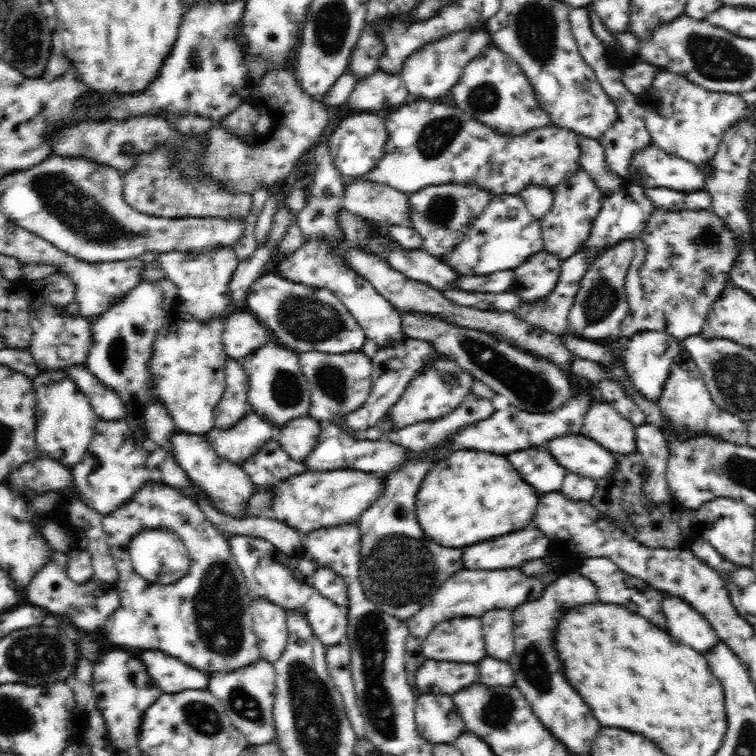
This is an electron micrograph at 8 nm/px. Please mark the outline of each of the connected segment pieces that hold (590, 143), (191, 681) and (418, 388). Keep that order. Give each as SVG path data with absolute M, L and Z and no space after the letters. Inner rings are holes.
M577 134L577 136L580 151L579 164L588 171L588 175L592 177L596 186L601 191L610 191L610 194L623 186L622 178L617 178L615 174L612 176L605 168L604 147L600 145L599 140L582 134Z
M144 650L134 656L140 662L145 672L163 693L176 694L183 690L198 690L207 688L207 673L170 656L165 652Z
M446 355L430 361L430 364L412 376L412 380L406 390L400 396L396 406L392 406L387 413L388 421L395 430L404 430L406 426L418 424L418 422L438 421L449 416L457 410L466 400L466 396L472 393L472 385L476 379L472 377L462 366ZM446 374L456 374L459 384L452 387L444 383Z

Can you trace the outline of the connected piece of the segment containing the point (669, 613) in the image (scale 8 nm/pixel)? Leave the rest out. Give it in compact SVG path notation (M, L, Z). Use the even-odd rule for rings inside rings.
M662 593L665 630L674 638L703 655L722 641L700 612L679 598Z

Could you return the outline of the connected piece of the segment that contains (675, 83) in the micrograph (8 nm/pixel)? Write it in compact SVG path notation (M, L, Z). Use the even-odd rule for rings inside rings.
M656 66L654 78L650 85L650 94L654 94L652 98L648 98L648 106L652 108L650 114L644 114L645 127L652 138L653 145L660 147L668 154L676 155L683 158L697 167L704 163L710 163L716 154L718 144L722 140L722 134L736 121L747 115L747 101L745 95L732 93L717 93L709 91L704 87L689 81L674 71L670 71L664 67Z

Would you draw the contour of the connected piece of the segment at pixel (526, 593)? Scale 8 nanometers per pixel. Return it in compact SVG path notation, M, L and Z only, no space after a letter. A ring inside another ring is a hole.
M460 569L456 574L443 582L444 586L440 586L432 595L432 598L425 604L415 616L406 621L408 634L405 640L405 664L412 672L419 666L424 664L427 659L422 651L424 640L430 634L431 630L445 621L450 621L454 616L464 617L482 617L490 610L511 610L516 606L528 602L530 599L538 598L541 595L542 588L549 582L549 577L530 578L522 576L520 571L516 570L466 570Z

